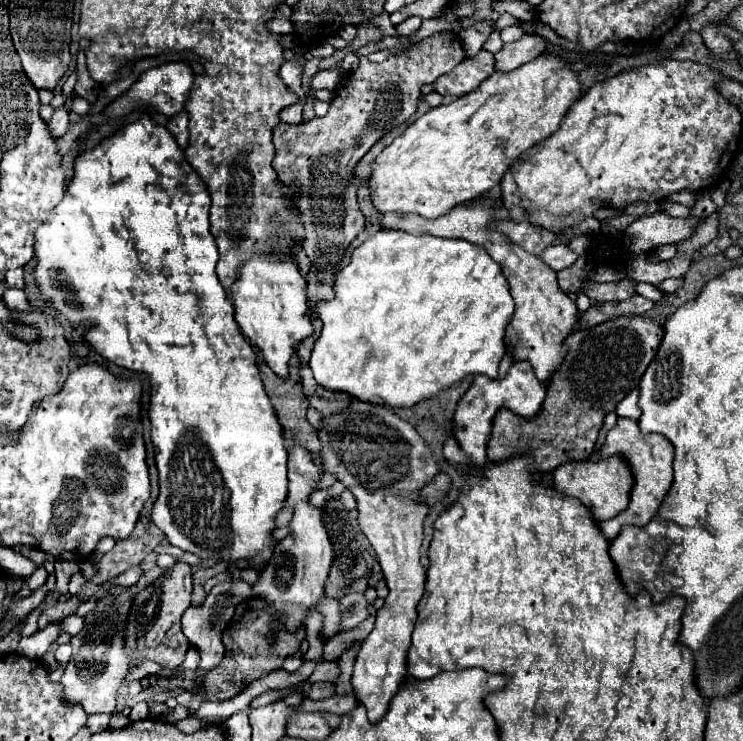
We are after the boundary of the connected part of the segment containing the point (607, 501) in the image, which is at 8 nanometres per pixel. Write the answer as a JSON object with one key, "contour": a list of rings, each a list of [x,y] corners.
{"contour":[[[611,456],[599,462],[565,462],[553,472],[553,488],[581,500],[585,508],[593,510],[593,518],[597,522],[609,520],[627,508],[631,484],[633,476],[629,464],[619,456]]]}

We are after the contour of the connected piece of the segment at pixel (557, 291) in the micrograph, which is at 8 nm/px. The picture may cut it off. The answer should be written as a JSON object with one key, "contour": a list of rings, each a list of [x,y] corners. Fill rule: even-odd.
{"contour":[[[481,196],[465,206],[457,206],[449,214],[439,216],[435,220],[421,218],[419,214],[401,214],[401,216],[383,214],[381,216],[381,224],[385,228],[403,230],[415,236],[433,234],[441,238],[461,238],[485,248],[485,252],[501,266],[509,282],[509,292],[515,302],[513,318],[509,318],[509,326],[505,330],[505,348],[507,352],[511,350],[513,364],[519,360],[529,360],[539,382],[549,382],[549,378],[553,376],[553,370],[557,370],[557,366],[561,364],[561,358],[565,358],[565,338],[575,330],[579,312],[575,302],[571,302],[569,296],[559,288],[557,272],[551,270],[537,256],[513,244],[507,234],[501,234],[499,230],[491,228],[495,220],[497,218],[493,214],[493,202],[487,196]]]}

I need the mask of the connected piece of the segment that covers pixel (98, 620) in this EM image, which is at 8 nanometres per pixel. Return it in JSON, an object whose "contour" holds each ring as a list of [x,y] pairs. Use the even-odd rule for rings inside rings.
{"contour":[[[129,592],[117,596],[105,596],[97,602],[95,610],[91,610],[85,618],[83,630],[71,638],[73,660],[65,666],[61,676],[63,698],[69,706],[79,704],[87,714],[113,714],[115,712],[115,696],[119,686],[129,672],[129,658],[137,654],[137,650],[125,648],[123,640],[123,622],[131,610],[133,596]]]}

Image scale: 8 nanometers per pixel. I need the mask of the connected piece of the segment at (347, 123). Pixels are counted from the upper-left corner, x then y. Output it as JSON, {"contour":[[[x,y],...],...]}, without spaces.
{"contour":[[[453,32],[433,34],[401,56],[391,56],[385,62],[370,62],[362,56],[357,70],[347,78],[349,84],[335,92],[327,116],[301,124],[279,124],[273,130],[275,172],[285,184],[297,182],[301,186],[297,204],[303,212],[303,226],[307,230],[303,250],[311,260],[311,270],[307,274],[309,300],[321,302],[333,298],[333,278],[343,252],[365,228],[365,218],[357,206],[357,186],[351,182],[357,162],[383,138],[383,134],[409,120],[417,110],[423,84],[431,84],[439,76],[449,74],[463,58],[465,48]]]}

